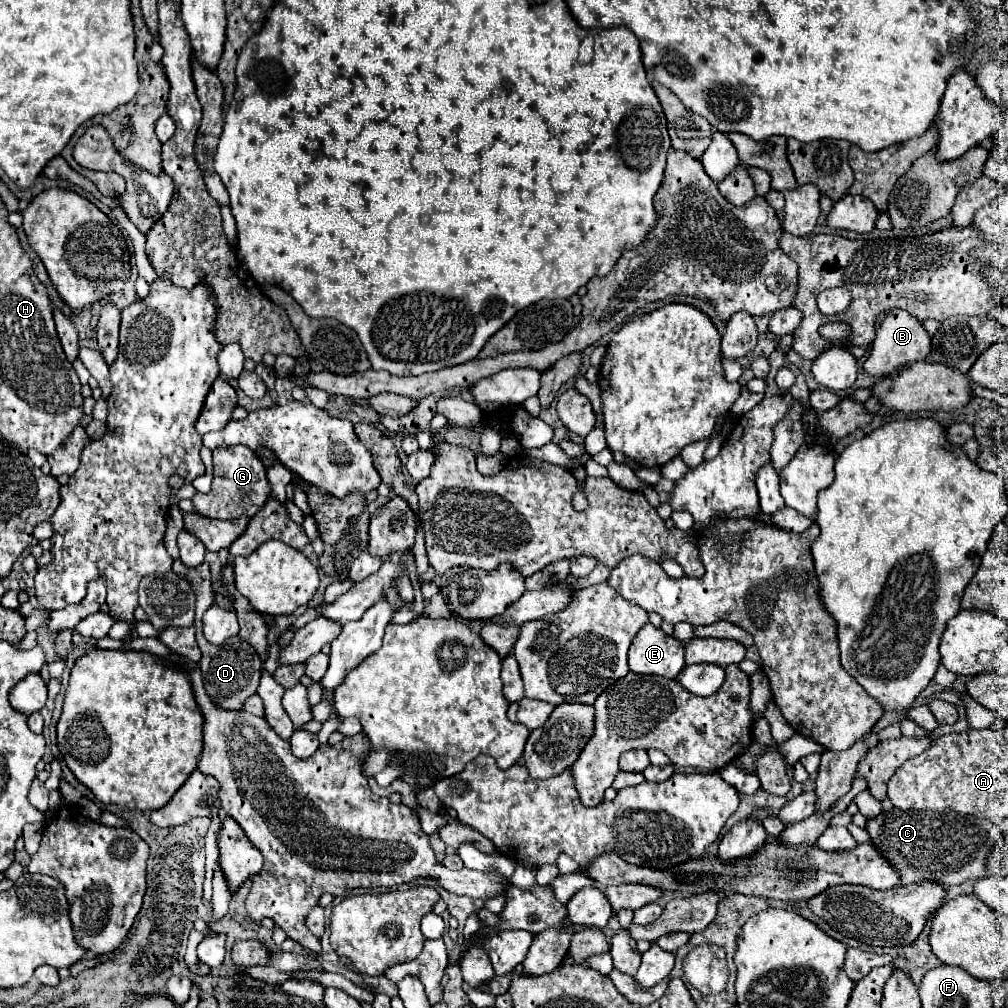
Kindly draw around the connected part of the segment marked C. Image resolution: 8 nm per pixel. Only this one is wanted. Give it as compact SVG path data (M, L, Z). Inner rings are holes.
M897 807L883 811L867 821L867 833L875 849L897 869L901 885L917 881L935 881L943 887L951 887L949 881L975 881L987 875L987 857L1001 841L1001 829L989 819L973 815L957 815L955 811L901 811Z

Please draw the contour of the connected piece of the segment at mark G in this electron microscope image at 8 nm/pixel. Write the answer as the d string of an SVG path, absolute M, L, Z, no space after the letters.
M243 445L219 447L213 451L213 487L209 493L197 493L191 501L199 515L211 519L239 519L253 517L269 497L269 483L265 477L265 467L257 455Z

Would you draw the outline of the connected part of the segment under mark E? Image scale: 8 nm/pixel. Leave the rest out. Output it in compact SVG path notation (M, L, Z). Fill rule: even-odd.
M645 623L631 641L629 669L639 675L661 675L675 679L685 667L683 643L665 635L659 627Z

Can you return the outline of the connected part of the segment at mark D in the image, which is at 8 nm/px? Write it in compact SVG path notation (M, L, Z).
M201 627L197 633L197 643L199 643L199 649L203 653L199 669L203 673L205 689L211 695L213 703L223 707L223 709L243 709L245 699L257 691L259 677L261 677L261 657L257 655L257 651L239 635L229 637L223 645L211 645L203 637Z

